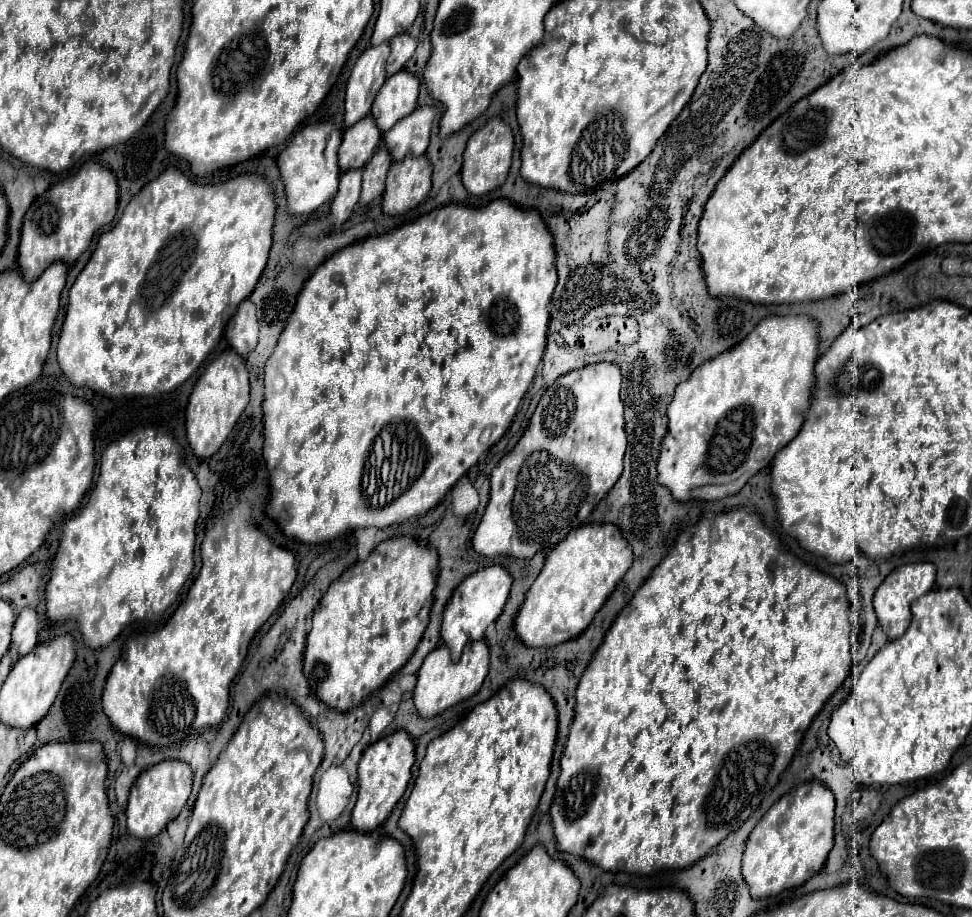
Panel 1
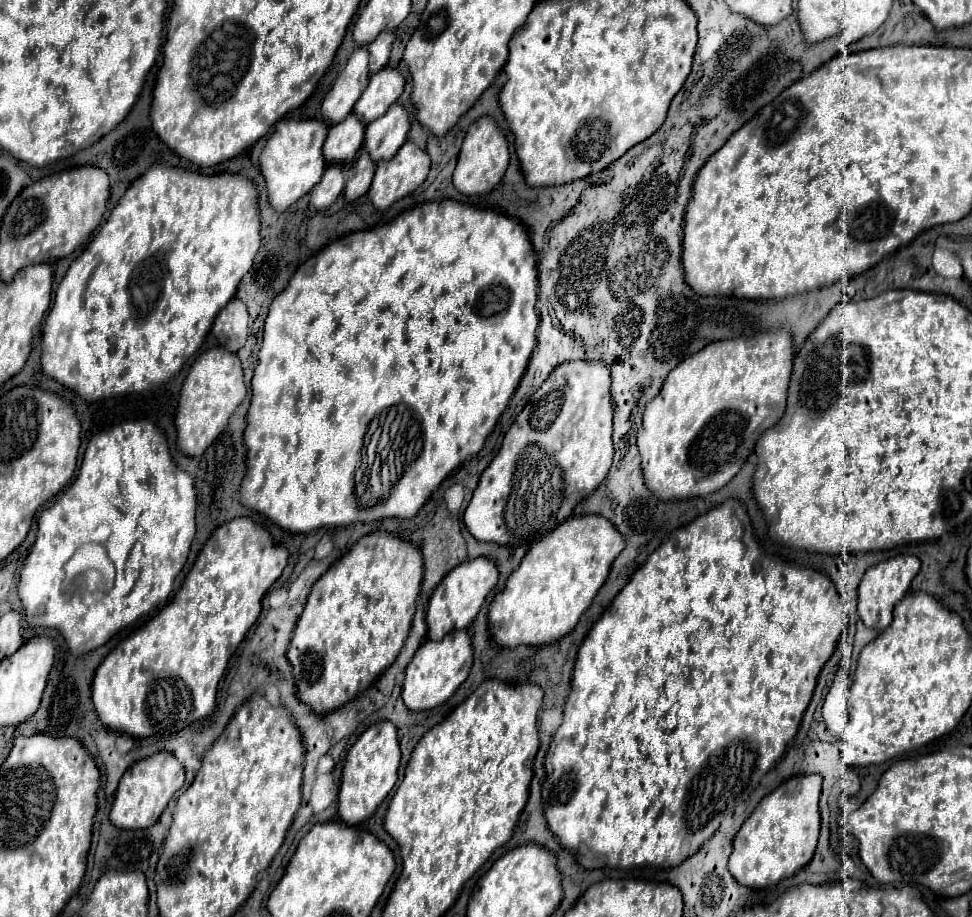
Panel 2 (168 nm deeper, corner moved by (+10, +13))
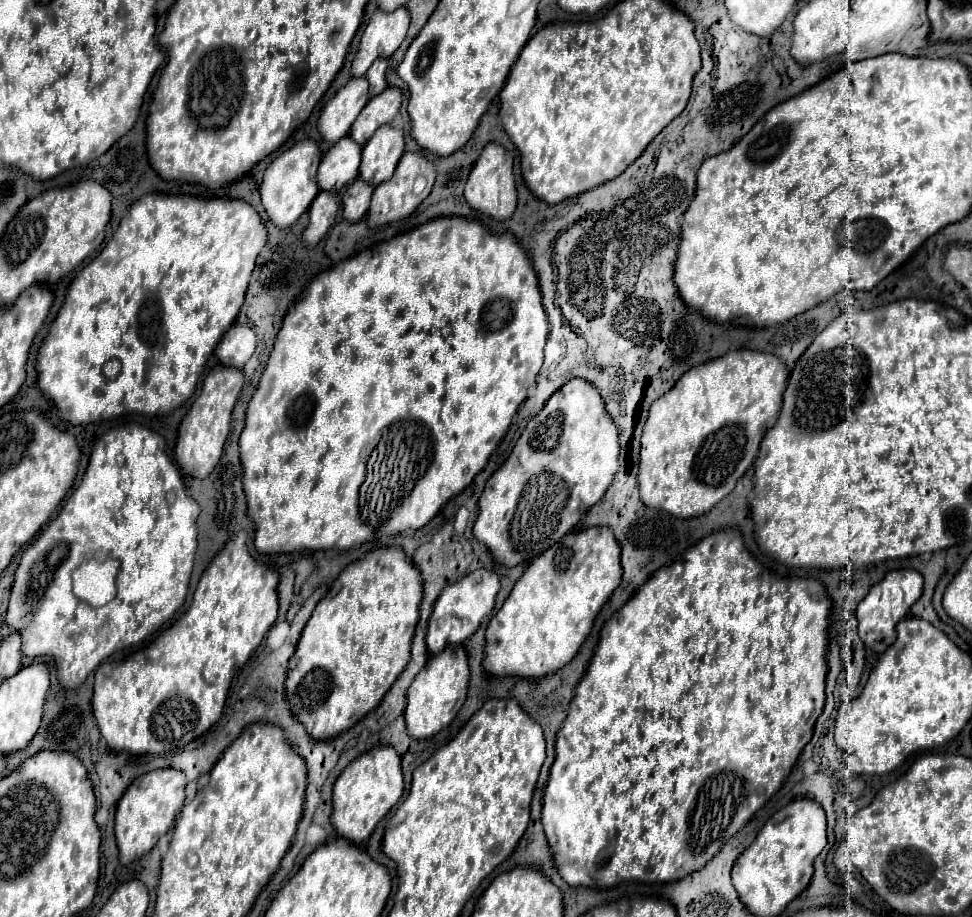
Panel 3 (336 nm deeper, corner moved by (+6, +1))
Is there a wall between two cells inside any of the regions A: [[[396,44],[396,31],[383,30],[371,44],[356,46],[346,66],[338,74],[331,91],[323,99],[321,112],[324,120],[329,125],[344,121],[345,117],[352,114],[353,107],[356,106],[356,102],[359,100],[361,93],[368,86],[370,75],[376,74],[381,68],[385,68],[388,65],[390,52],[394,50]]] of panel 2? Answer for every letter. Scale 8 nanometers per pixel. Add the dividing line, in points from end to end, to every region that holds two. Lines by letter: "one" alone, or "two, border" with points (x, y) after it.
A: two, border (368, 45), (369, 59), (367, 67), (370, 74)

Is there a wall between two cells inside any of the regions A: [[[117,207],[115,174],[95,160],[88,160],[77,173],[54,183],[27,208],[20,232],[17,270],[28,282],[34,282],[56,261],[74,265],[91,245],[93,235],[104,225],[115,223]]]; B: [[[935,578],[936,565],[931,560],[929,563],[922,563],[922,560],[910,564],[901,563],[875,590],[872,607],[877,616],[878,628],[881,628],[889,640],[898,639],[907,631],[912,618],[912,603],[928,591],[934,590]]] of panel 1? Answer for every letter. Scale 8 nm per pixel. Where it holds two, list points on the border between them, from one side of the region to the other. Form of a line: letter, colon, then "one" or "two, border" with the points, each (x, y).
A: one
B: one

